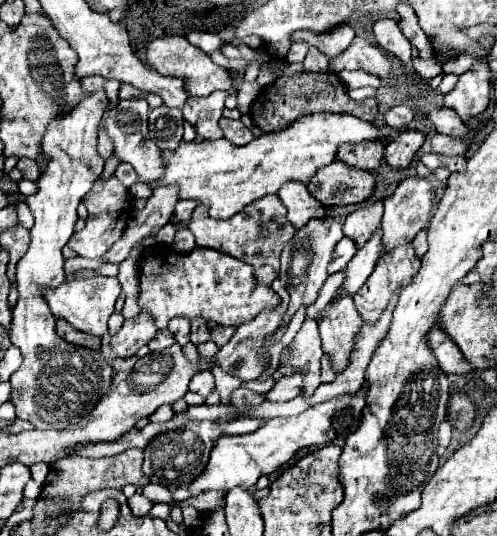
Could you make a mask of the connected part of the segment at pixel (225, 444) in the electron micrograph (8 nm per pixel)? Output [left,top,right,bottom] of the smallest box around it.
[188,394,360,496]

